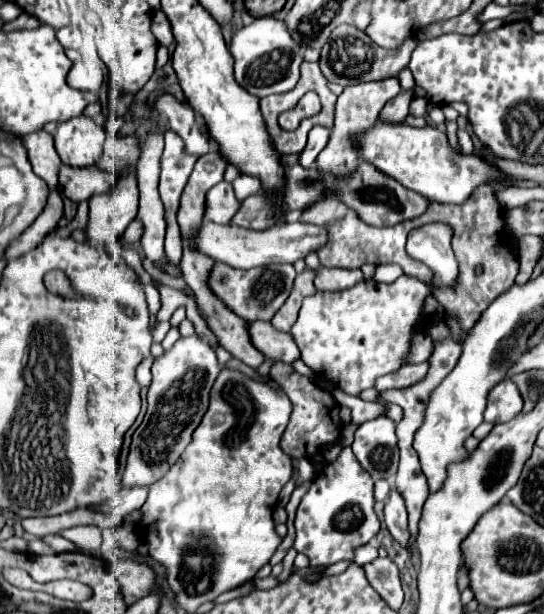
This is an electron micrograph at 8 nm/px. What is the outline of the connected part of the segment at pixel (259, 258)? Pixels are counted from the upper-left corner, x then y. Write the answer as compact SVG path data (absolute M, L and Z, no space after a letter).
M204 220L194 244L198 250L206 252L212 256L216 262L230 264L234 268L256 268L256 266L266 266L274 262L288 262L294 264L298 260L304 260L310 252L318 252L322 244L326 244L328 234L326 228L308 224L308 222L276 222L274 226L266 230L248 230L240 228L236 224L214 224L210 220Z

